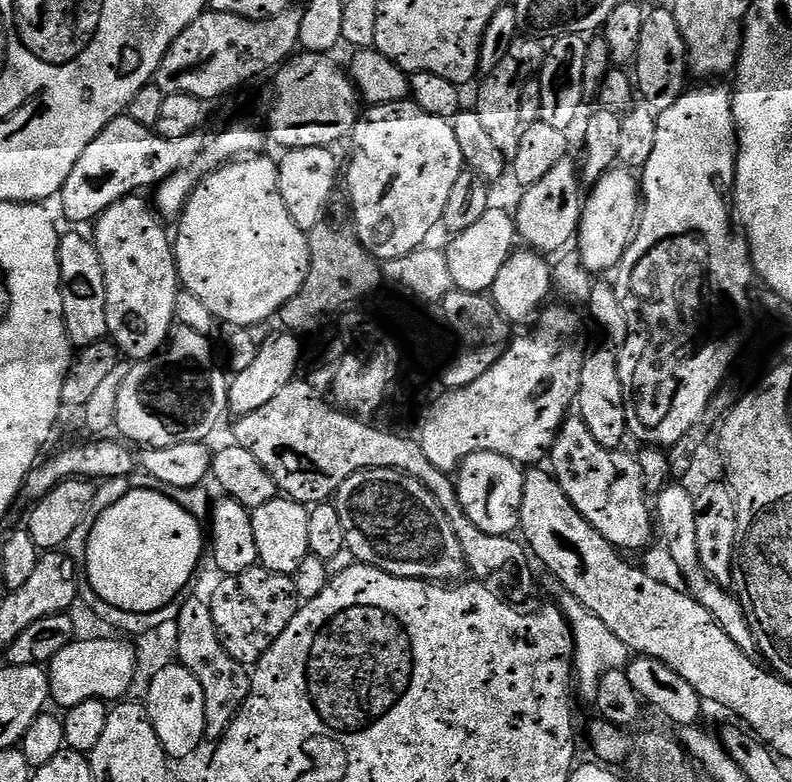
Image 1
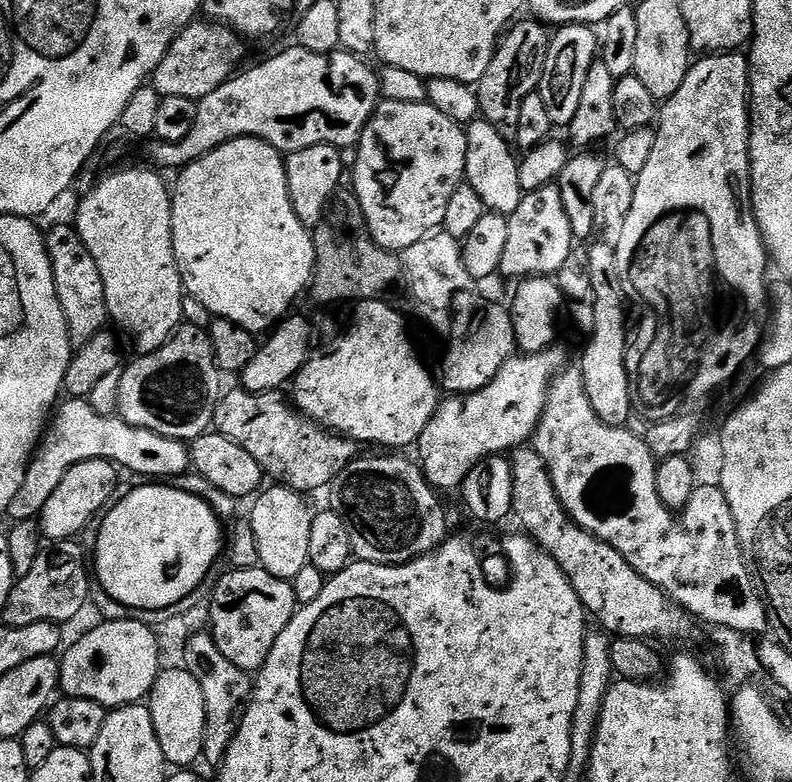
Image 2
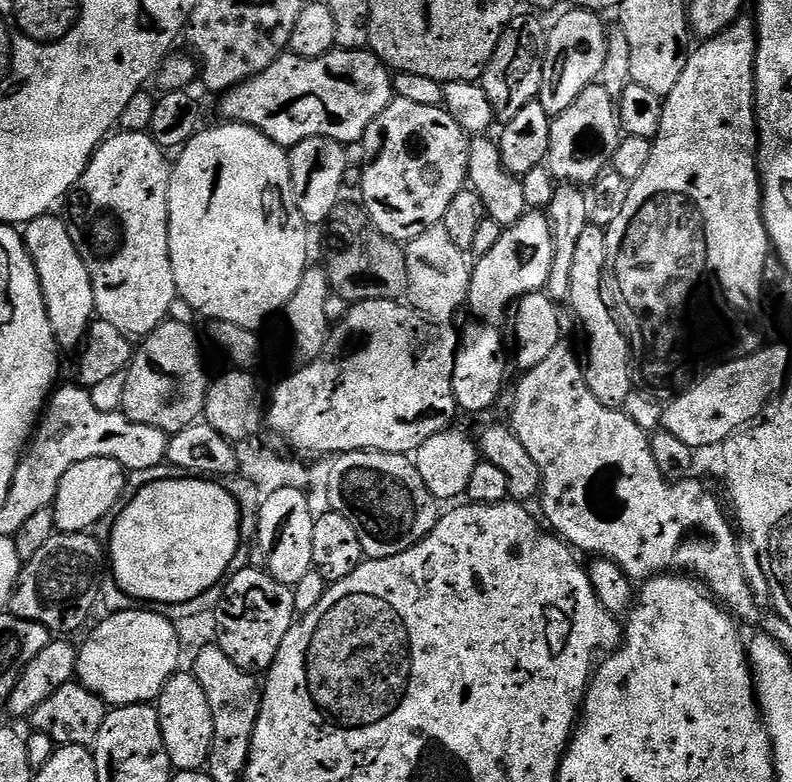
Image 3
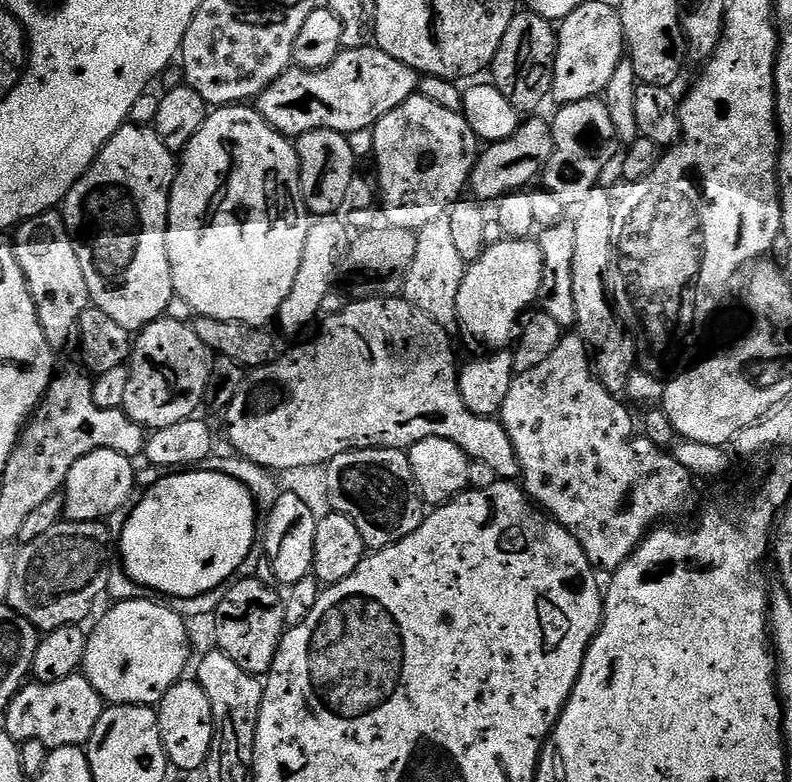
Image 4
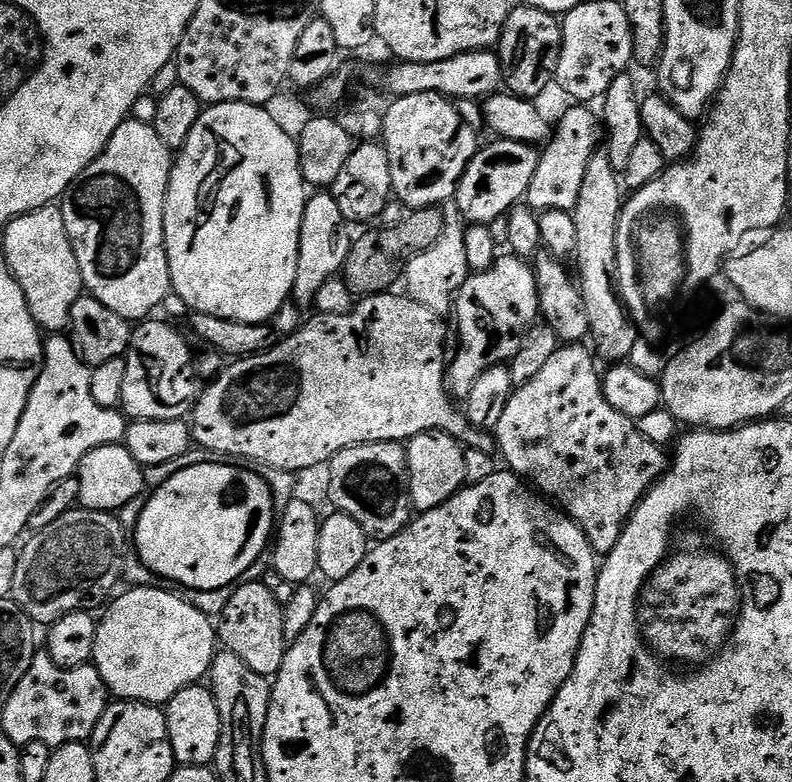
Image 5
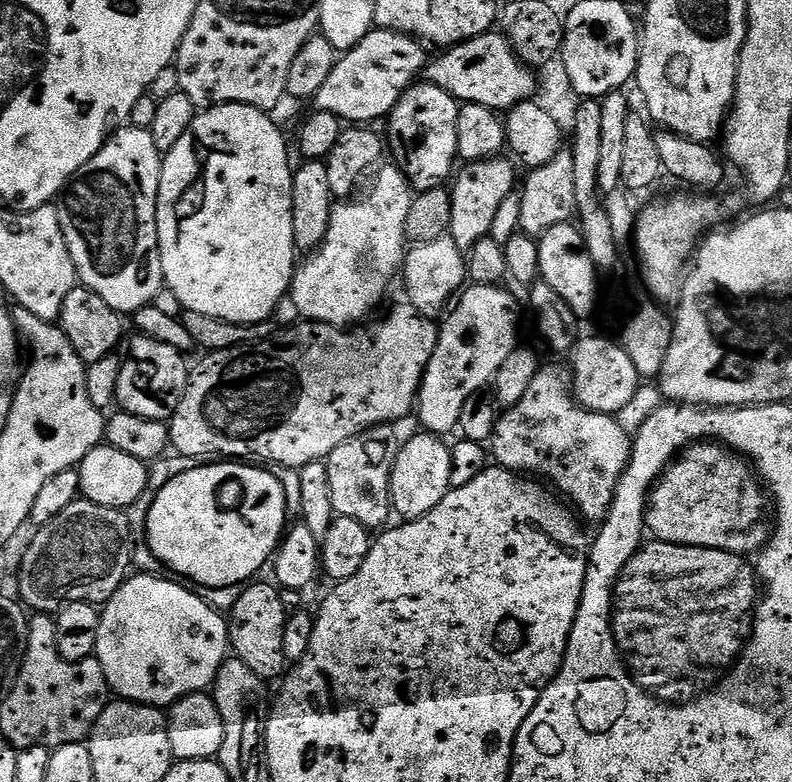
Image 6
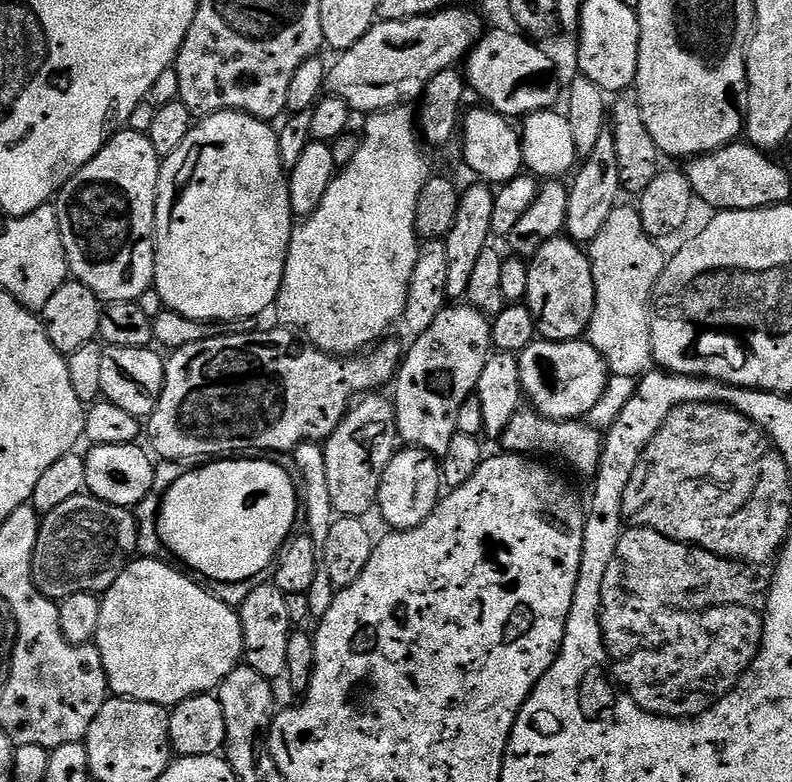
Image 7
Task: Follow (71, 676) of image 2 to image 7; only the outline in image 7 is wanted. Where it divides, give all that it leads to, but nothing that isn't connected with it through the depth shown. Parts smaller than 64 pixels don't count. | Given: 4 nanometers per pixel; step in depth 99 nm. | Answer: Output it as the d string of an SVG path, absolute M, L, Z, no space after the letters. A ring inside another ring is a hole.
M160 558L133 559L114 586L103 593L94 643L102 654L102 666L113 697L175 706L191 696L212 694L219 689L222 681L241 663L244 635L240 613L233 605L231 608L226 601L211 596L203 583L195 584L191 575L162 561Z

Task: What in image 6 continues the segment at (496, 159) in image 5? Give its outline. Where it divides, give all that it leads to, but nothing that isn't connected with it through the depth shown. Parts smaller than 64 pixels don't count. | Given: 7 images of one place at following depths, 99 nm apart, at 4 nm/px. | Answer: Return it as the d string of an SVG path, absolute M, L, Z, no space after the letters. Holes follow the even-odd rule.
M493 158L465 163L451 185L452 209L448 231L460 249L471 250L477 242L491 233L494 217L497 216L502 202L506 202L506 198L517 191L517 165L511 159L508 159L509 161L504 159Z

